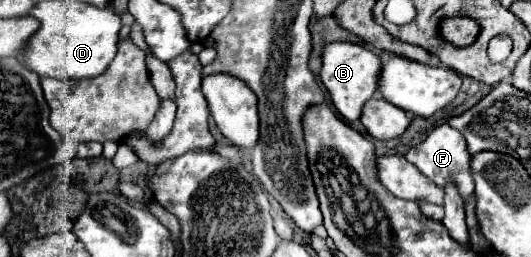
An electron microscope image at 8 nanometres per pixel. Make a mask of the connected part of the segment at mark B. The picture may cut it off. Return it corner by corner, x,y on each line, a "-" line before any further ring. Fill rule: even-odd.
335,41
325,45
323,49
323,57
321,57
321,83
325,85
325,89
329,91
331,103
335,105
335,109
347,119
347,121
355,121
361,115
361,107
365,105
367,99
371,99
377,91
377,79
379,79
379,71
381,71
381,61
379,57
365,49
363,45
357,43
343,43
343,41

